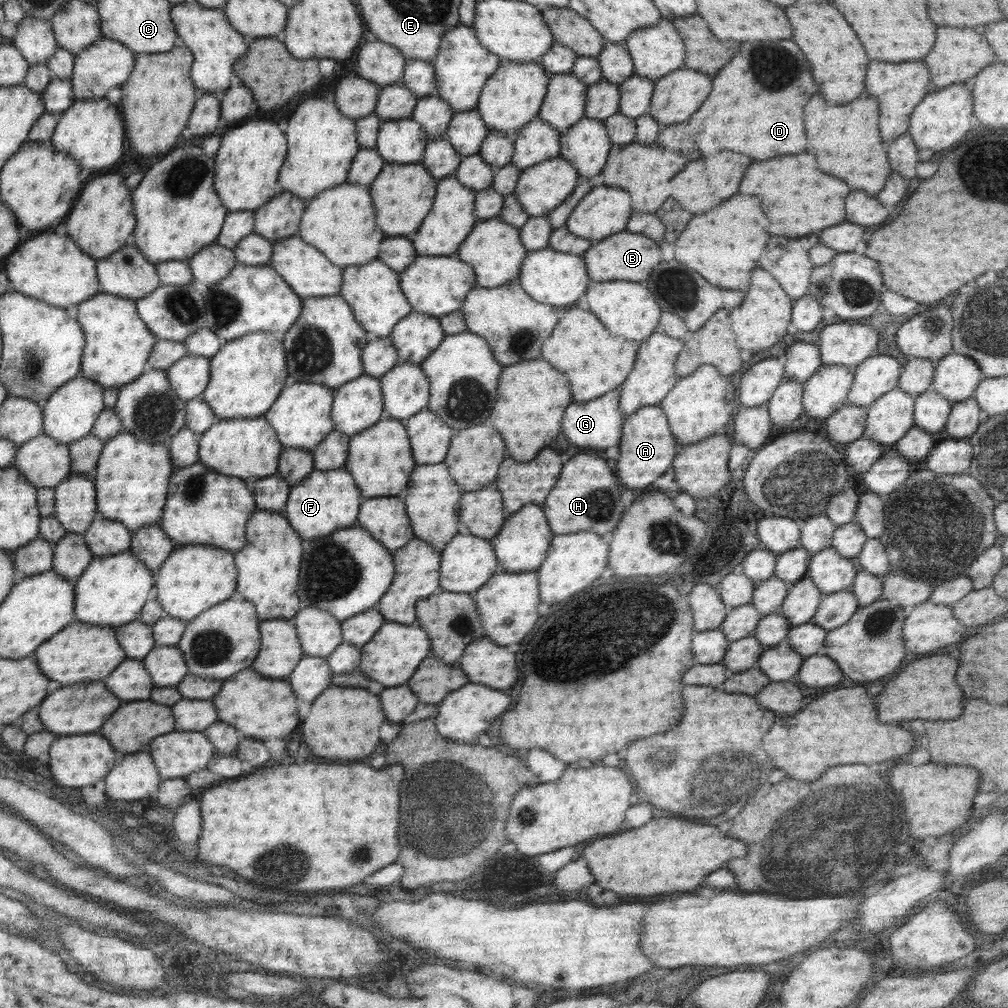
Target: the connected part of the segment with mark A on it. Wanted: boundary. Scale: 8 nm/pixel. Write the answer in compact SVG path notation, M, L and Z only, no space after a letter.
M654 405L643 407L630 415L625 415L622 436L619 444L620 458L616 472L624 486L628 488L646 488L666 470L672 468L677 451L682 447L671 433L664 412Z

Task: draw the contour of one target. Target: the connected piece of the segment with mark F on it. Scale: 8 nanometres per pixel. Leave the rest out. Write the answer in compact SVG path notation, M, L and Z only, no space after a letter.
M344 468L324 472L314 470L302 484L296 484L290 490L288 504L280 512L301 538L318 538L346 526L355 526L360 504L364 500L360 490L356 488L356 482L352 480L352 475L344 470Z

